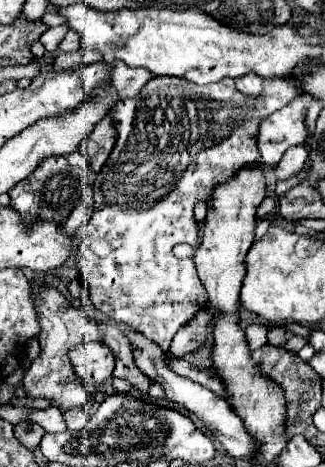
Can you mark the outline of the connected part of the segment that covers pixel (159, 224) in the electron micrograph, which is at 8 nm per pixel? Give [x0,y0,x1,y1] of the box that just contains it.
[76,76,302,352]

